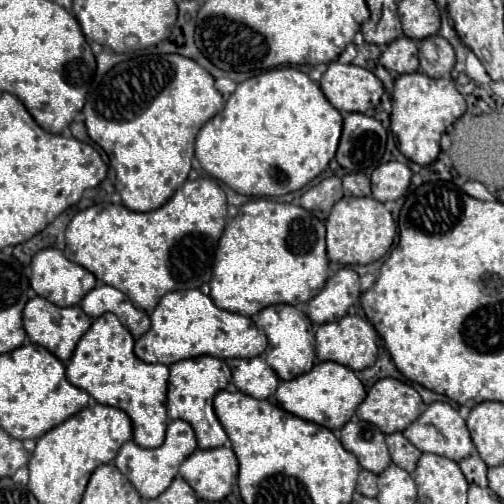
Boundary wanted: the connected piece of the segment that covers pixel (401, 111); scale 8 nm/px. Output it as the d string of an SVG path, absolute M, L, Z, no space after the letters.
M421 72L401 74L395 80L393 90L393 112L391 112L391 132L399 138L399 150L411 162L421 166L431 164L439 156L439 140L447 128L463 116L467 110L465 98L455 88L453 80L445 78L431 78Z

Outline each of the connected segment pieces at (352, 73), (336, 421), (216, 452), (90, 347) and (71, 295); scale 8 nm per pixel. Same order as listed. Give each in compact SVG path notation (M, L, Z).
M331 62L321 78L321 90L341 112L365 112L377 108L383 94L381 80L367 68Z
M319 362L313 366L313 370L289 382L281 382L275 396L271 396L271 400L275 400L277 406L303 420L321 424L329 430L337 430L351 420L351 416L355 414L361 400L365 400L365 396L367 396L365 386L351 368L345 368L343 364L337 362Z
M227 446L195 450L179 468L179 476L203 500L223 500L237 482L239 464L235 452Z
M113 314L99 316L89 332L79 340L73 358L67 366L67 380L89 392L99 404L121 408L133 422L133 440L141 448L157 448L165 440L167 430L167 378L169 368L165 364L147 364L137 360L133 352L133 336Z
M43 248L33 256L31 266L31 276L29 278L31 288L39 294L45 296L49 302L57 304L57 306L75 306L83 300L83 296L95 288L97 280L95 276L85 270L83 266L67 260L63 256L63 252L59 252L57 248Z

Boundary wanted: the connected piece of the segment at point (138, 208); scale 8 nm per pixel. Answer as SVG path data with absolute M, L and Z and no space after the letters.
M139 54L139 56L133 56L117 66L113 66L101 80L101 84L87 96L87 102L85 102L85 108L83 108L83 114L85 114L85 126L87 126L87 132L91 136L93 142L97 142L99 146L105 151L110 159L110 166L116 172L115 190L121 194L123 198L123 204L129 208L129 210L135 210L135 212L151 212L159 206L163 206L171 196L173 192L187 180L187 174L191 172L191 162L193 162L193 148L195 148L195 136L197 132L201 130L201 126L213 118L217 112L221 112L223 108L223 96L221 92L215 88L215 80L213 76L209 76L209 72L205 72L205 68L201 68L195 60L191 58L185 58L185 56L179 56L179 54Z

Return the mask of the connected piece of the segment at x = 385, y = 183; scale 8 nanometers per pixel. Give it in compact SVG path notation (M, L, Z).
M385 162L371 174L373 198L379 202L401 198L411 184L411 168L403 162Z

